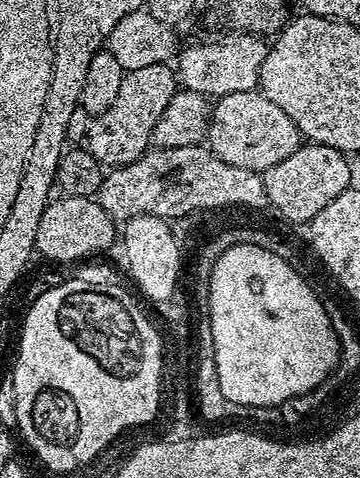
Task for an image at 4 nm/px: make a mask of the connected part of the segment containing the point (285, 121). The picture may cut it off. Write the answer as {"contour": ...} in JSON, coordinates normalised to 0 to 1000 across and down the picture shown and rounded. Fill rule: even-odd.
{"contour":[[[717,188],[606,203],[592,218],[569,293],[597,326],[614,331],[614,339],[636,339],[647,347],[669,347],[722,364],[739,360],[744,351],[769,347],[769,339],[792,339],[792,331],[803,331],[803,322],[822,318],[836,299],[836,287],[814,247],[803,247],[803,238],[781,230],[781,222],[747,213],[747,205],[736,205],[736,197]]]}

